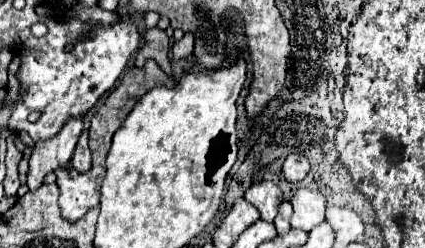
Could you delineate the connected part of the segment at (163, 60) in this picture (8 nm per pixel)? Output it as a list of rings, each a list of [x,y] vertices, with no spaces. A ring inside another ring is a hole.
[[[159,27],[147,29],[145,35],[143,35],[143,45],[141,45],[141,49],[137,51],[137,57],[135,57],[135,67],[141,69],[149,59],[155,59],[157,65],[159,65],[167,75],[171,75],[169,51],[171,51],[171,45],[169,45],[167,33],[161,31]]]

